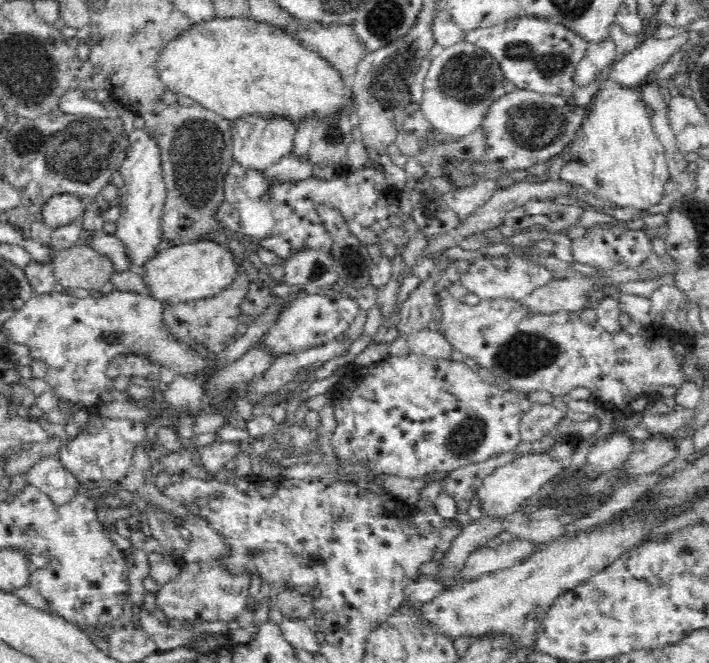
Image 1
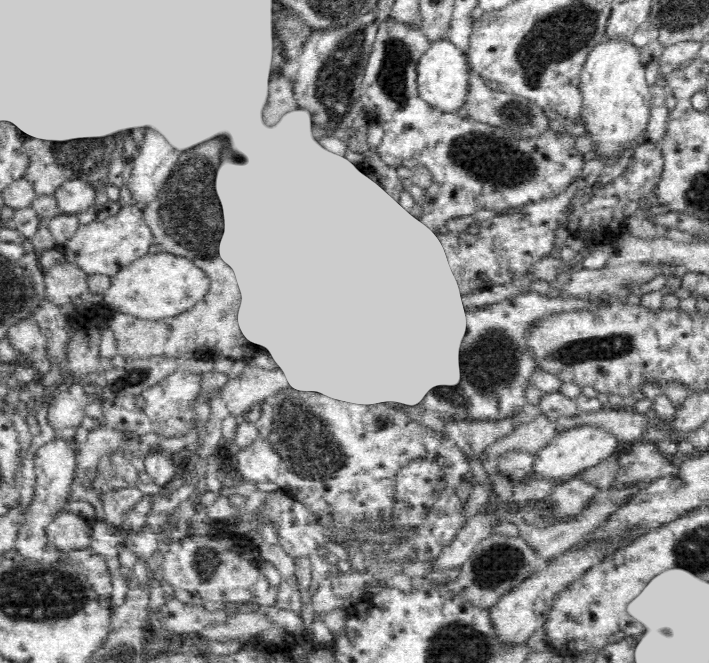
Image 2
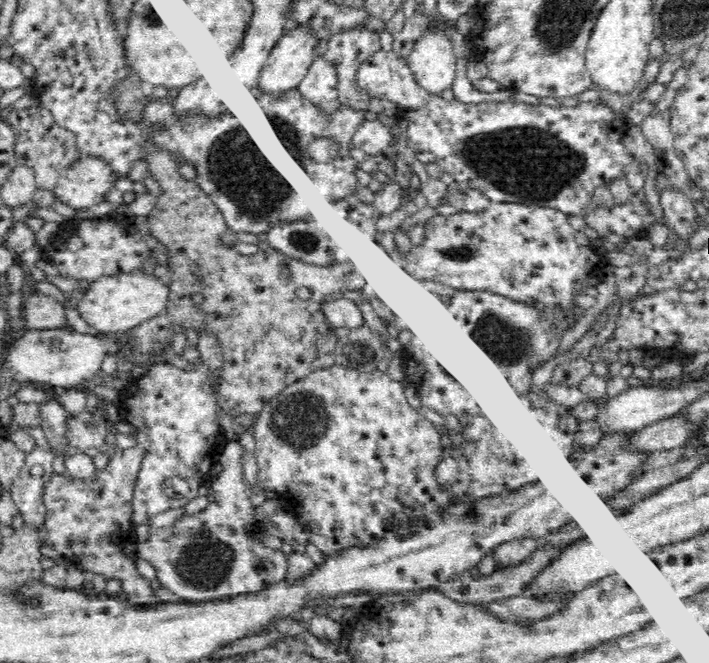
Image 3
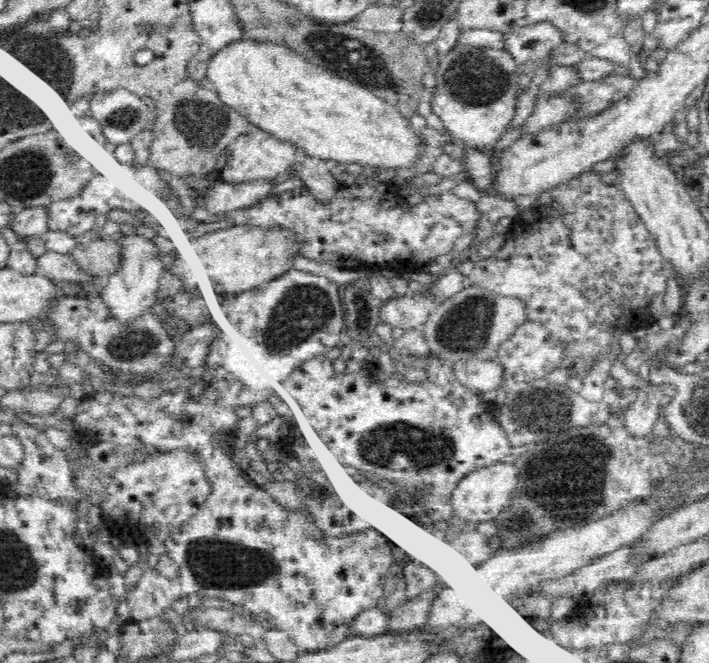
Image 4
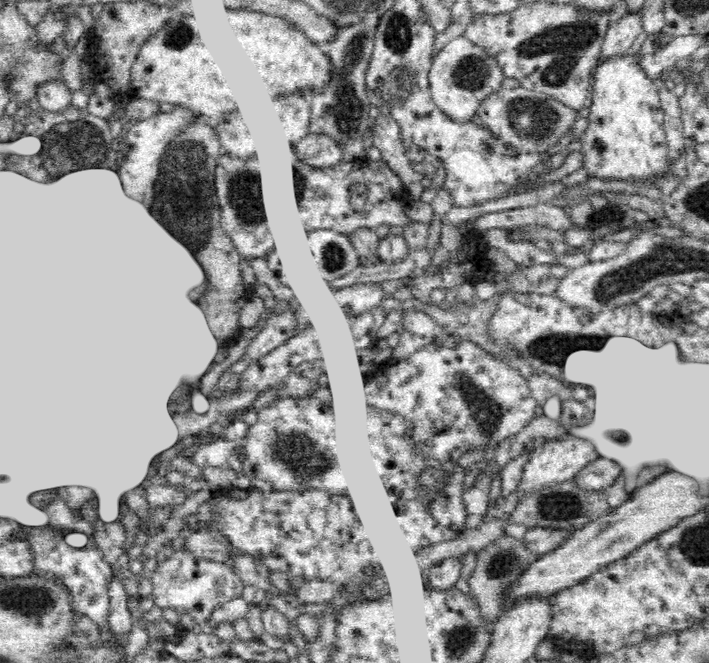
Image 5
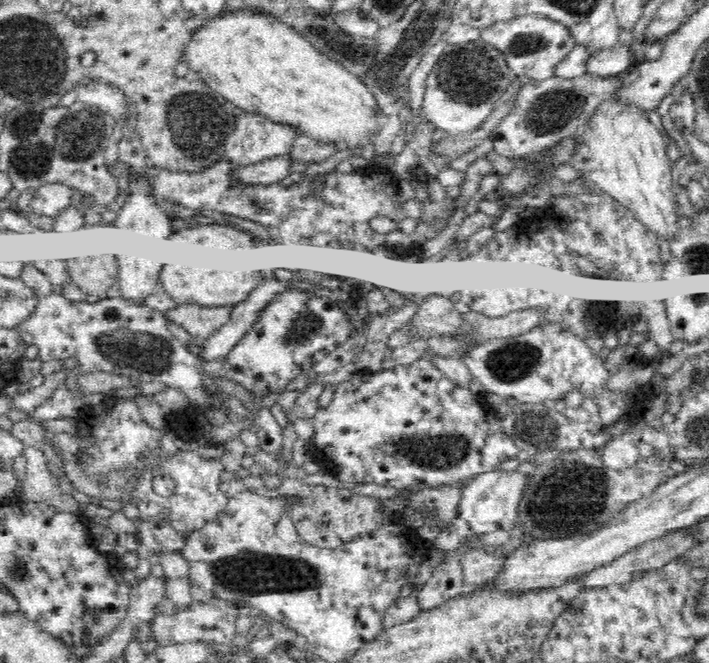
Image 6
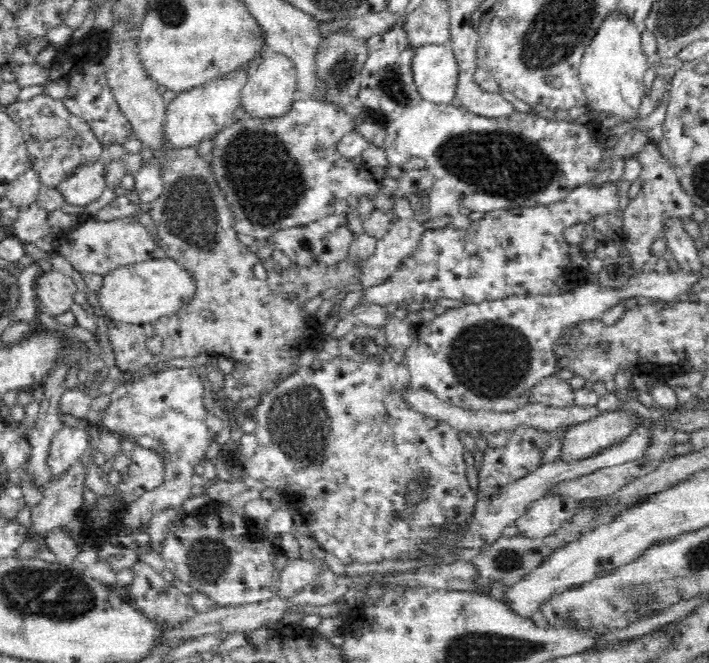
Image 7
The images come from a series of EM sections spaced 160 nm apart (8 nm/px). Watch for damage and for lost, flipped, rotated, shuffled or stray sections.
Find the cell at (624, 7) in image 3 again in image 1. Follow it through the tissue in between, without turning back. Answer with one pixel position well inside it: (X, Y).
(617, 156)

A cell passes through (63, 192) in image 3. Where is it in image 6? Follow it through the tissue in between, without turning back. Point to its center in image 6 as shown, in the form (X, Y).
(51, 201)

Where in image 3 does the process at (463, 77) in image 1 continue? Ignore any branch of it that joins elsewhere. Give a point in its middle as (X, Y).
(434, 61)

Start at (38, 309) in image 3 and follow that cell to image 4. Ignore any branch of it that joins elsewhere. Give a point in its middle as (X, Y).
(103, 258)

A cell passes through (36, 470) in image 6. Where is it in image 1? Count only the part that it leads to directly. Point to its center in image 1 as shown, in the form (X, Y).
(50, 475)

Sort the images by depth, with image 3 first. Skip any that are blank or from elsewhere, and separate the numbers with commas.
3, 7, 2, 5, 1, 6, 4

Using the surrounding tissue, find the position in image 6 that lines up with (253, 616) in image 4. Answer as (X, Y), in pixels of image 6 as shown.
(265, 621)

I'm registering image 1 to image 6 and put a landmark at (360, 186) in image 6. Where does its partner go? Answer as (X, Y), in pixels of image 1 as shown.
(360, 198)

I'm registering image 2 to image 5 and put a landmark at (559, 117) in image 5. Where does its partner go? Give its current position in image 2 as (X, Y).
(550, 120)

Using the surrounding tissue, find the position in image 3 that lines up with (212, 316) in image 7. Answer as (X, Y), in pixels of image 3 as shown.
(208, 319)

